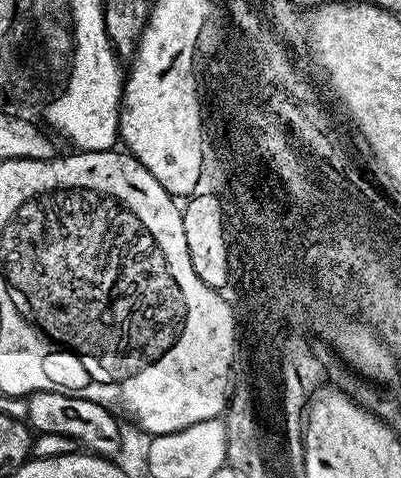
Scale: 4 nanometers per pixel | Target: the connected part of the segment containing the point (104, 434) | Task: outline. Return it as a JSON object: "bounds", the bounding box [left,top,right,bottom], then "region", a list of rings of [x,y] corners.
{"bounds":[26,391,119,457],"region":[[[34,391],[26,396],[28,413],[26,422],[38,434],[57,433],[61,437],[74,439],[76,444],[83,443],[88,452],[104,457],[115,457],[119,451],[119,423],[112,412],[107,411],[97,401],[82,399],[76,395],[66,395],[60,391]]]}

